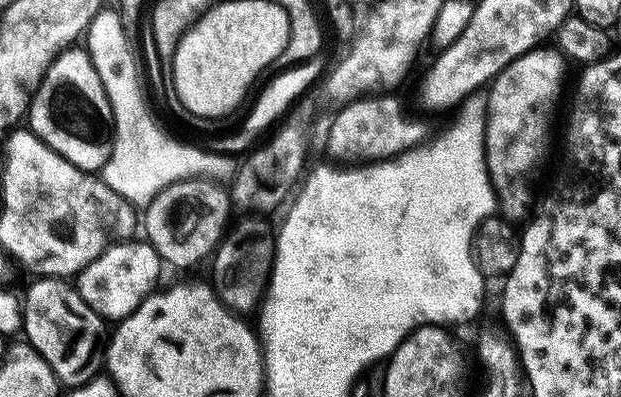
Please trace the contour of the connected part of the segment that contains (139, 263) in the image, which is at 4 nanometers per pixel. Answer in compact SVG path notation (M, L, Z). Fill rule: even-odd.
M115 242L104 249L87 268L76 277L80 298L92 306L92 310L103 321L117 322L130 316L159 287L158 275L164 269L164 261L158 251L148 242Z

